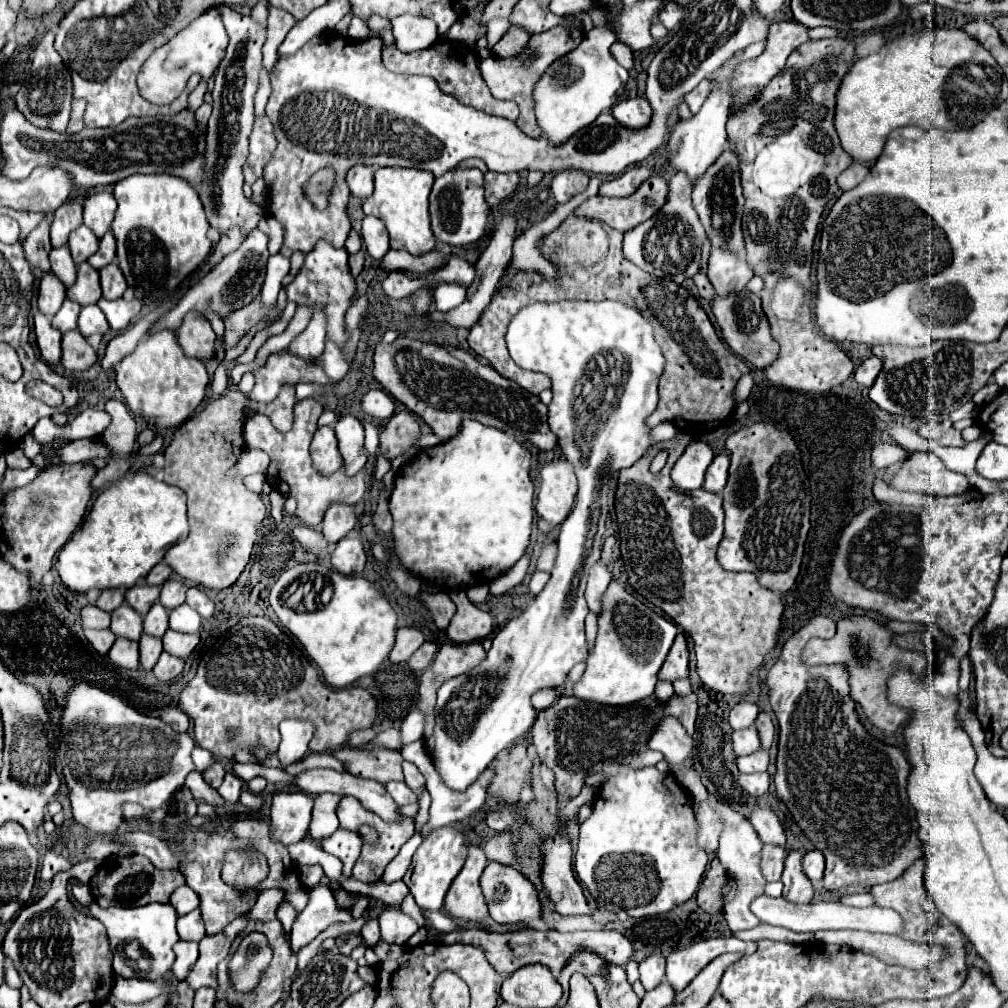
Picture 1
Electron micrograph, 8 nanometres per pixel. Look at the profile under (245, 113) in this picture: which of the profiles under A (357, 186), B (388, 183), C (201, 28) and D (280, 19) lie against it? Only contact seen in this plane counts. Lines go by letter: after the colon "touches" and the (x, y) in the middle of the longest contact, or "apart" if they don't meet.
A: apart
B: apart
C: touches (228, 41)
D: touches (263, 46)

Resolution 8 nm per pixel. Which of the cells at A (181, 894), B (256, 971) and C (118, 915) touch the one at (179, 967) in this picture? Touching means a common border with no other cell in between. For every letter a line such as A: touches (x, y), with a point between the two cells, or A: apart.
A: apart
B: apart
C: touches (175, 955)

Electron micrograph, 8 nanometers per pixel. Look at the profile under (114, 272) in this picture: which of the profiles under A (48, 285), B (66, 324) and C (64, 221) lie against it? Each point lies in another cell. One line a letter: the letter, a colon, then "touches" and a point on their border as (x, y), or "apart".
A: apart
B: apart
C: apart

